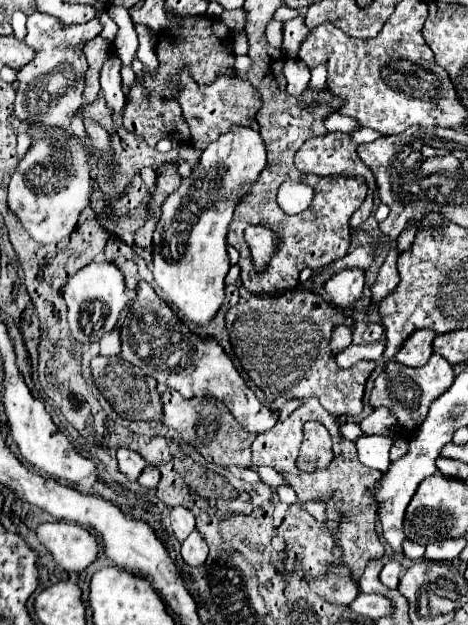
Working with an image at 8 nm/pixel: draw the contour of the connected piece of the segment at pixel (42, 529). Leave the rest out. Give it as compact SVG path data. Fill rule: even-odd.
M41 523L35 535L53 555L53 561L65 571L83 571L97 557L97 539L75 523Z

